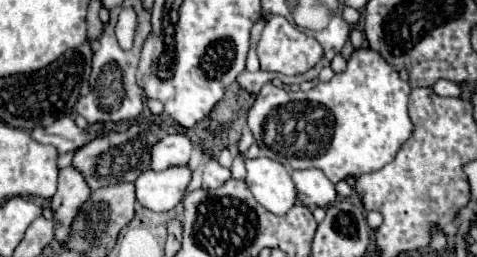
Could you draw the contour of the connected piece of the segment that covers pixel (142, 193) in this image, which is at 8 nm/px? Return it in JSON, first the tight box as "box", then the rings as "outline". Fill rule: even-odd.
{"box":[135,166,191,212],"outline":[[[171,166],[169,170],[145,170],[135,180],[137,202],[155,212],[169,212],[175,208],[191,182],[189,166]]]}

